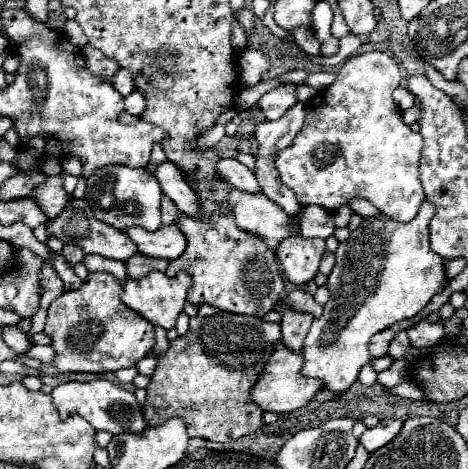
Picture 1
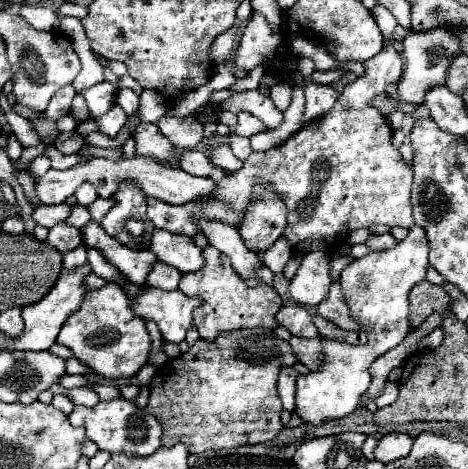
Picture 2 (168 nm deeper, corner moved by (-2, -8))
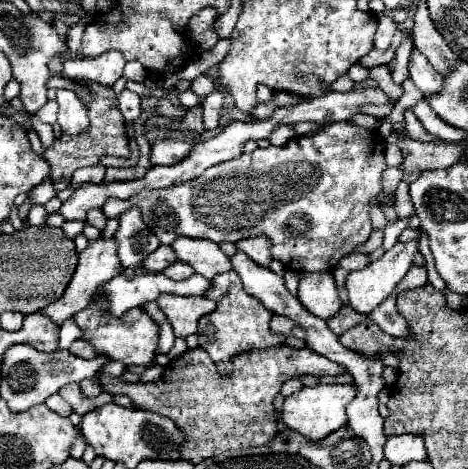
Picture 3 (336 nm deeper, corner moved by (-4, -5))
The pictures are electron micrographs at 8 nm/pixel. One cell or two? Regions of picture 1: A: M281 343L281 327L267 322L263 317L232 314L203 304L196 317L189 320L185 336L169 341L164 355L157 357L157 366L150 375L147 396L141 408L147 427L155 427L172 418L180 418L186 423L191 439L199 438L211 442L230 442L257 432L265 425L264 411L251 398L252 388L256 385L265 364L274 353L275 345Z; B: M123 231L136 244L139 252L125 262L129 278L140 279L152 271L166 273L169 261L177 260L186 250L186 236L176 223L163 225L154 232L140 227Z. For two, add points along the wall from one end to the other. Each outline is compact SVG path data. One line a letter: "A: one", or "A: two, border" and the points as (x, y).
A: one
B: two, border (138, 253), (152, 257), (162, 257), (168, 261)

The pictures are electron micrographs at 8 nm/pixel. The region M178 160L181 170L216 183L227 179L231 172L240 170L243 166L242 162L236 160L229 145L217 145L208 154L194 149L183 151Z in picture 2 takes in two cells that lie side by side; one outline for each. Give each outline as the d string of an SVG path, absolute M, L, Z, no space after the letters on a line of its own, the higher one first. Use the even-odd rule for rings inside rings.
M217 145L213 147L208 155L213 164L217 164L218 167L231 172L240 170L243 166L242 162L236 160L235 154L233 154L229 145Z
M193 149L180 152L178 160L181 170L188 172L191 176L205 177L216 183L222 181L222 179L227 179L231 174L231 171L213 164L213 161L210 161L209 155L203 151L200 152Z

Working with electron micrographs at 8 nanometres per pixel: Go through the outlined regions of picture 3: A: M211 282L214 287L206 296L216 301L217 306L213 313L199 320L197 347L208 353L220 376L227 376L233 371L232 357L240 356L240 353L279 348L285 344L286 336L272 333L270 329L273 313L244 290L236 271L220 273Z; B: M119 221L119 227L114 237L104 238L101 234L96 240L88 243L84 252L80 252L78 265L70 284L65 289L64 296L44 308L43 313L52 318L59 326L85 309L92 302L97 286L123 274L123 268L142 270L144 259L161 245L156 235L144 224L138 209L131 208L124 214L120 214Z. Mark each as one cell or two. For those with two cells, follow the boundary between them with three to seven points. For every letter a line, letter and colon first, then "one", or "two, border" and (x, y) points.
A: one
B: two, border (115, 236), (117, 256), (123, 267)

